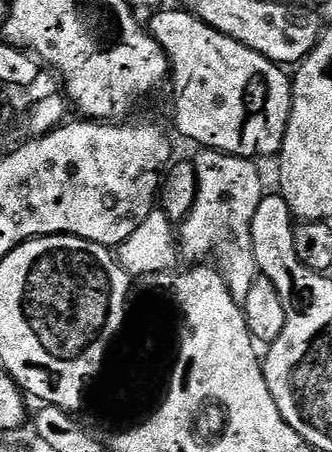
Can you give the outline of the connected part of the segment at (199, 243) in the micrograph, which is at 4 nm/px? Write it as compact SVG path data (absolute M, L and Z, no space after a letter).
M202 149L192 159L197 175L195 203L191 211L180 223L180 234L177 236L180 255L187 264L202 265L209 261L218 268L218 272L226 278L228 289L236 300L244 300L252 290L252 281L259 277L256 265L256 253L252 249L252 217L256 217L256 205L260 205L264 194L261 185L258 164L255 160L229 155L223 151Z

